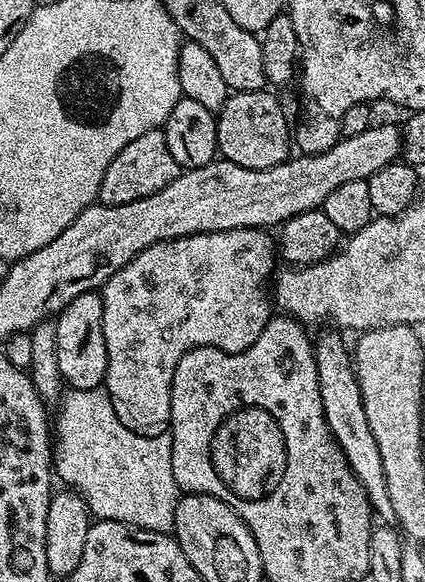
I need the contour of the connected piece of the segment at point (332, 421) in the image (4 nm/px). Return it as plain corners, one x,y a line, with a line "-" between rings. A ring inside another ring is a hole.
331,331
322,333
314,340
318,394
322,394
322,410
326,414
328,429
332,431
337,446
348,459
352,473
366,490
375,519
380,522
392,522
395,521
396,515
390,502
390,494
386,490
386,470
382,470
382,454
378,451
378,441
370,430
370,422
366,422
366,406
362,406
362,390
358,386
354,356
349,345
348,348
344,345
344,340
340,337
343,335
339,331

